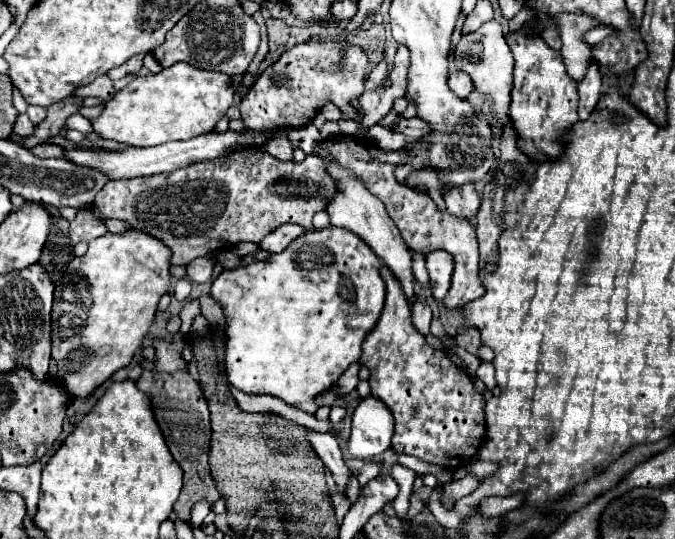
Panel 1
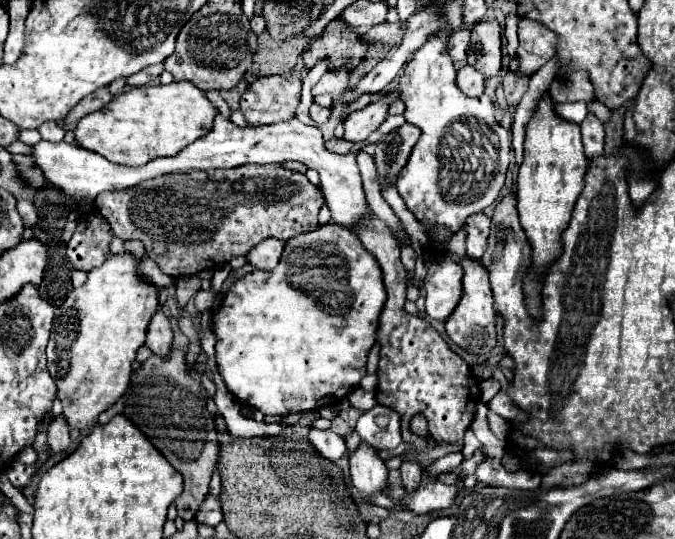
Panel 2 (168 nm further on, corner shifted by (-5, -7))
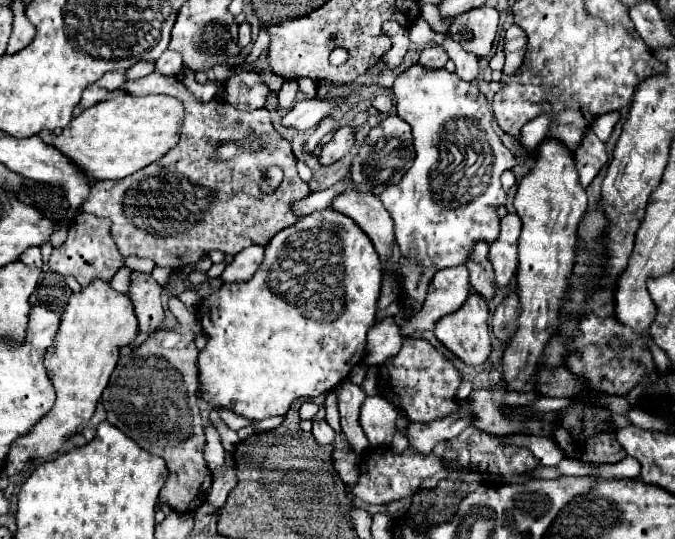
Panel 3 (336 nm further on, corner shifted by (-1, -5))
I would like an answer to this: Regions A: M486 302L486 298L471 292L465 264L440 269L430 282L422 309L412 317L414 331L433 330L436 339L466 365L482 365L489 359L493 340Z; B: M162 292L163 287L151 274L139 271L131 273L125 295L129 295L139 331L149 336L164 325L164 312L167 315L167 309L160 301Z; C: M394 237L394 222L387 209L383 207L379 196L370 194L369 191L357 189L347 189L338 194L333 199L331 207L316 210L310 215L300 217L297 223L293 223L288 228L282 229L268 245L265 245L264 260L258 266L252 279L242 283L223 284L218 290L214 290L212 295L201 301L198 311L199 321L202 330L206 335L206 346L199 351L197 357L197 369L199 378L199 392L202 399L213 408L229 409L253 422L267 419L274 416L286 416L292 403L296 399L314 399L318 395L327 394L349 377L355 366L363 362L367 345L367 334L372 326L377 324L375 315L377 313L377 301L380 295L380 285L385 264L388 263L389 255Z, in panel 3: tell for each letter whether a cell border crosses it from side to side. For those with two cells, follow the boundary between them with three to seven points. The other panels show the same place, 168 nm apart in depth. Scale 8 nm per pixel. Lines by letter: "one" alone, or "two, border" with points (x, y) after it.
A: two, border (471, 292), (456, 310), (444, 314), (434, 324), (433, 330)
B: one
C: two, border (331, 206), (349, 216), (357, 224), (368, 237), (378, 257), (385, 263)

